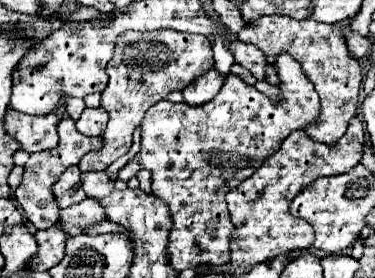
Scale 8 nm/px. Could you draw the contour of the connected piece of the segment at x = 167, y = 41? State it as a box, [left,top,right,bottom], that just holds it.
[79,29,213,171]

